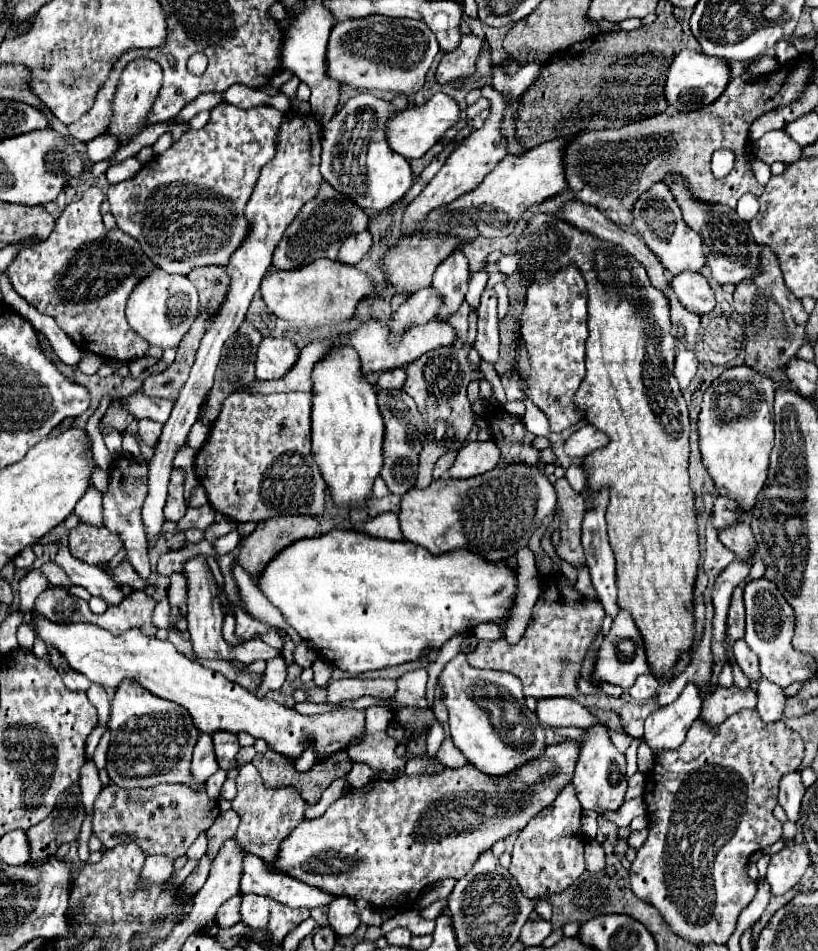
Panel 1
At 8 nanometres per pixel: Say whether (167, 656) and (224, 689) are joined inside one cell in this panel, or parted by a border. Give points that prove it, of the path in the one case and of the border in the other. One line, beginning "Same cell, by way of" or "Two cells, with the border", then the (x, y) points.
Same cell, by way of (193, 688)

